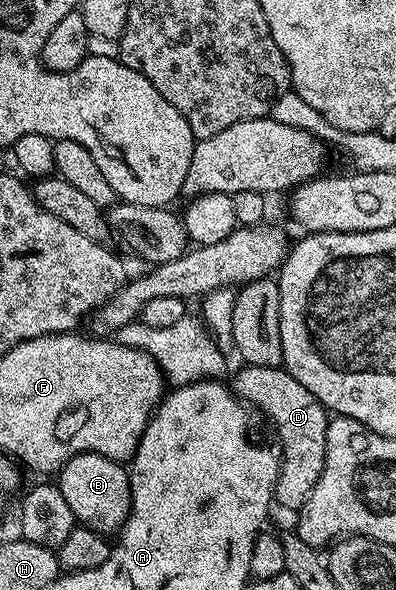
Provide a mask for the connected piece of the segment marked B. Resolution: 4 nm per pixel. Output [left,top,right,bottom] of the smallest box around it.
[59,454,131,536]

